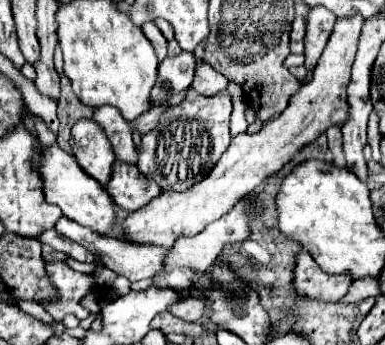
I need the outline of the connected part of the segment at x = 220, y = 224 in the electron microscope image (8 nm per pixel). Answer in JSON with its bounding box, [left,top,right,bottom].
[153,201,249,291]

